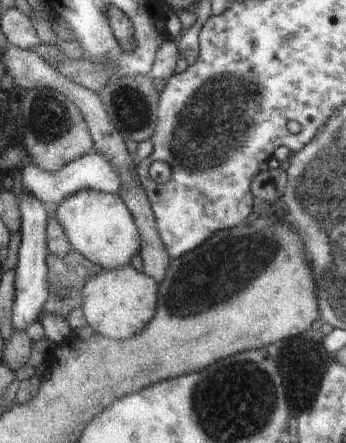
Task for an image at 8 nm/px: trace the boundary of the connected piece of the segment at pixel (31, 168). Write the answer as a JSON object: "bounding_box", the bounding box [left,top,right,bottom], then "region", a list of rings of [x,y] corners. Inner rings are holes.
{"bounding_box":[22,150,120,217],"region":[[[92,150],[83,154],[80,158],[64,164],[55,174],[45,171],[38,165],[28,165],[22,169],[23,190],[37,198],[51,217],[55,214],[56,205],[66,200],[72,193],[82,189],[94,189],[105,193],[119,194],[120,181],[115,169],[100,153]]]}

